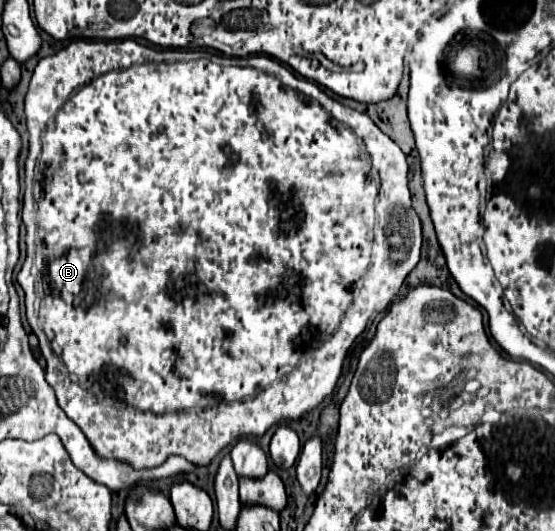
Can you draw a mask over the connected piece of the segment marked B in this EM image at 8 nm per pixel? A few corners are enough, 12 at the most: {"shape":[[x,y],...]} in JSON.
{"shape":[[73,40],[26,318],[99,457],[299,421],[419,263],[277,59]]}

